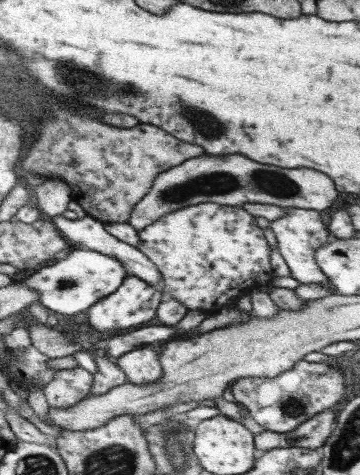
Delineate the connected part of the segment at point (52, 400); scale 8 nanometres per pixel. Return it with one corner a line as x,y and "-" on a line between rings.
83,368
56,371
55,377
44,387
47,404
51,408
69,408
88,395
93,385
93,372

